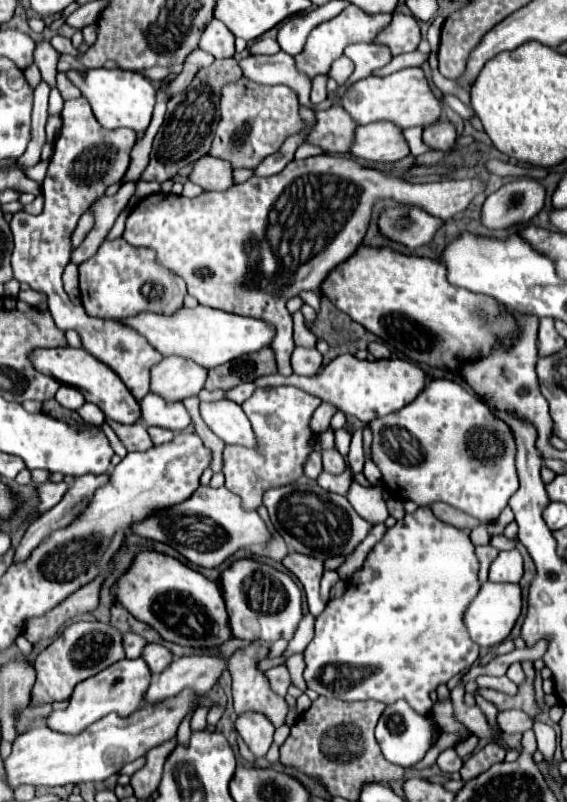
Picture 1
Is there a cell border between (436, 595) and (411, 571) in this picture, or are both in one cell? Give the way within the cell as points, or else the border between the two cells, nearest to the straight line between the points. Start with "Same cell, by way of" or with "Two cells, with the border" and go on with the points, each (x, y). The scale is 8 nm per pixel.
Same cell, by way of (431, 579)

